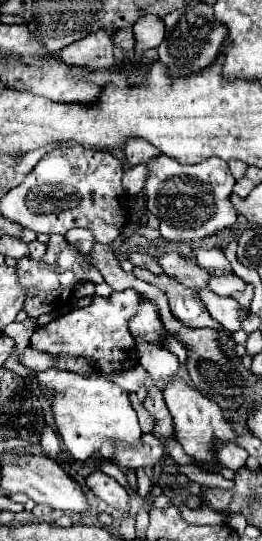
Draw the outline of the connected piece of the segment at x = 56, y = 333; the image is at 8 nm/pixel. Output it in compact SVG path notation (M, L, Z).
M135 290L113 292L111 296L93 296L93 302L87 308L71 310L47 326L41 326L31 336L31 348L53 356L85 356L99 362L101 372L121 372L137 364L137 352L133 336L127 330L127 320L137 314L137 304L141 296Z

